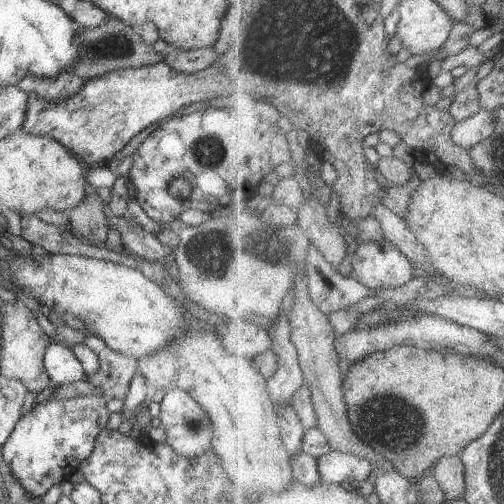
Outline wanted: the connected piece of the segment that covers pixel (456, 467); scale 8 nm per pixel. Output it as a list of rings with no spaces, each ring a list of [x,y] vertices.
[[[461,455],[444,456],[433,472],[447,499],[462,499],[467,492],[467,467]]]

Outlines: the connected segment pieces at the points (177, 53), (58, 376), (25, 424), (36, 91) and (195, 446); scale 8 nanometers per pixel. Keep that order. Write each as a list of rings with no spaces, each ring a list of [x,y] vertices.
[[[212,47],[188,51],[171,48],[164,53],[163,62],[166,62],[174,71],[193,74],[209,68],[218,58],[219,55]]]
[[[52,342],[44,356],[44,367],[55,386],[73,384],[87,378],[88,371],[66,345]]]
[[[104,395],[65,400],[52,397],[36,404],[21,417],[2,446],[5,462],[1,468],[8,470],[28,495],[41,498],[52,486],[69,481],[80,464],[92,455],[95,441],[106,429],[110,415]]]
[[[65,71],[57,78],[26,76],[18,82],[17,88],[26,95],[35,95],[47,102],[60,103],[80,93],[84,84],[86,81],[82,78]]]
[[[170,389],[166,392],[159,406],[161,412],[159,419],[166,431],[166,443],[182,457],[196,459],[205,451],[210,451],[213,446],[212,422],[208,420],[208,414],[191,398],[184,390]]]

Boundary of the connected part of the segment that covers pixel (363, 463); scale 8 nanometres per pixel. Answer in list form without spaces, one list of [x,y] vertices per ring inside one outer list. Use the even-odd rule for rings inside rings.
[[[335,449],[318,460],[323,481],[328,483],[357,486],[359,482],[371,479],[370,474],[376,470],[368,458]]]

